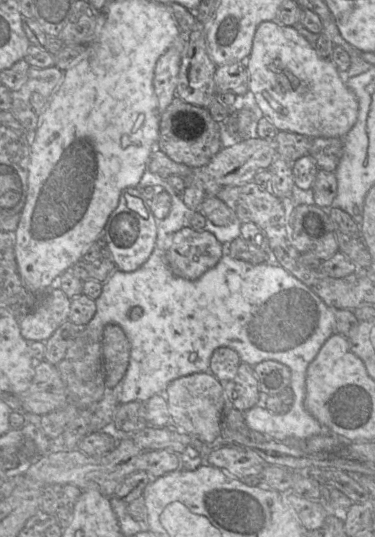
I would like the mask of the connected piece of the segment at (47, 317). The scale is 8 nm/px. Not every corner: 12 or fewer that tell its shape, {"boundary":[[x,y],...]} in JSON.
{"boundary":[[58,287],[19,320],[26,341],[47,341],[69,320],[71,299]]}

